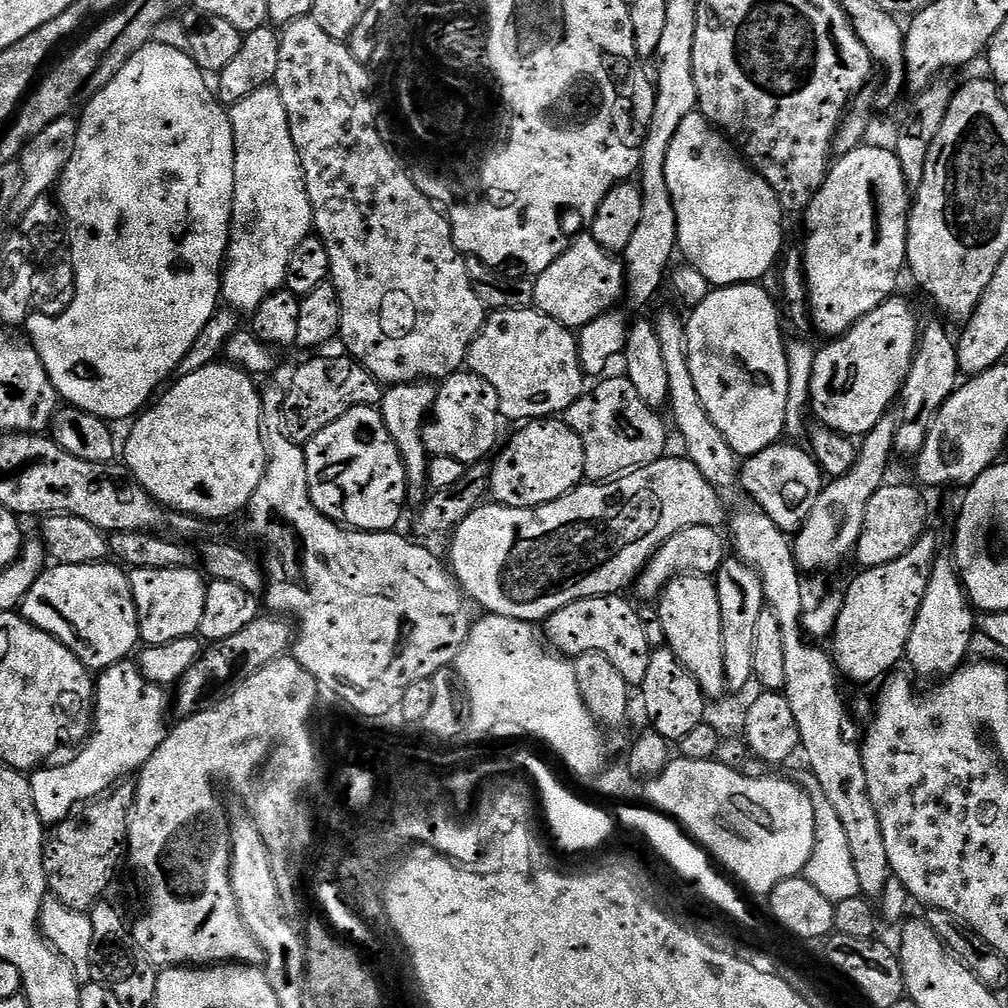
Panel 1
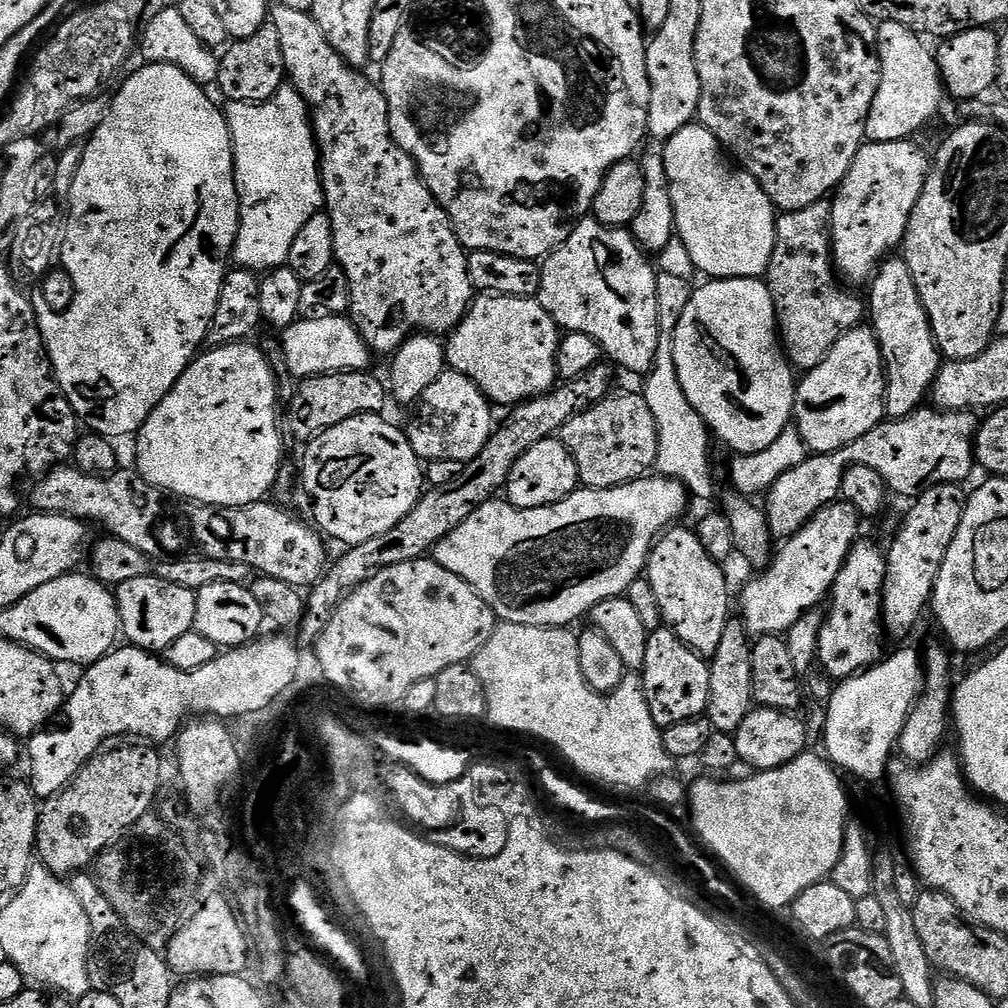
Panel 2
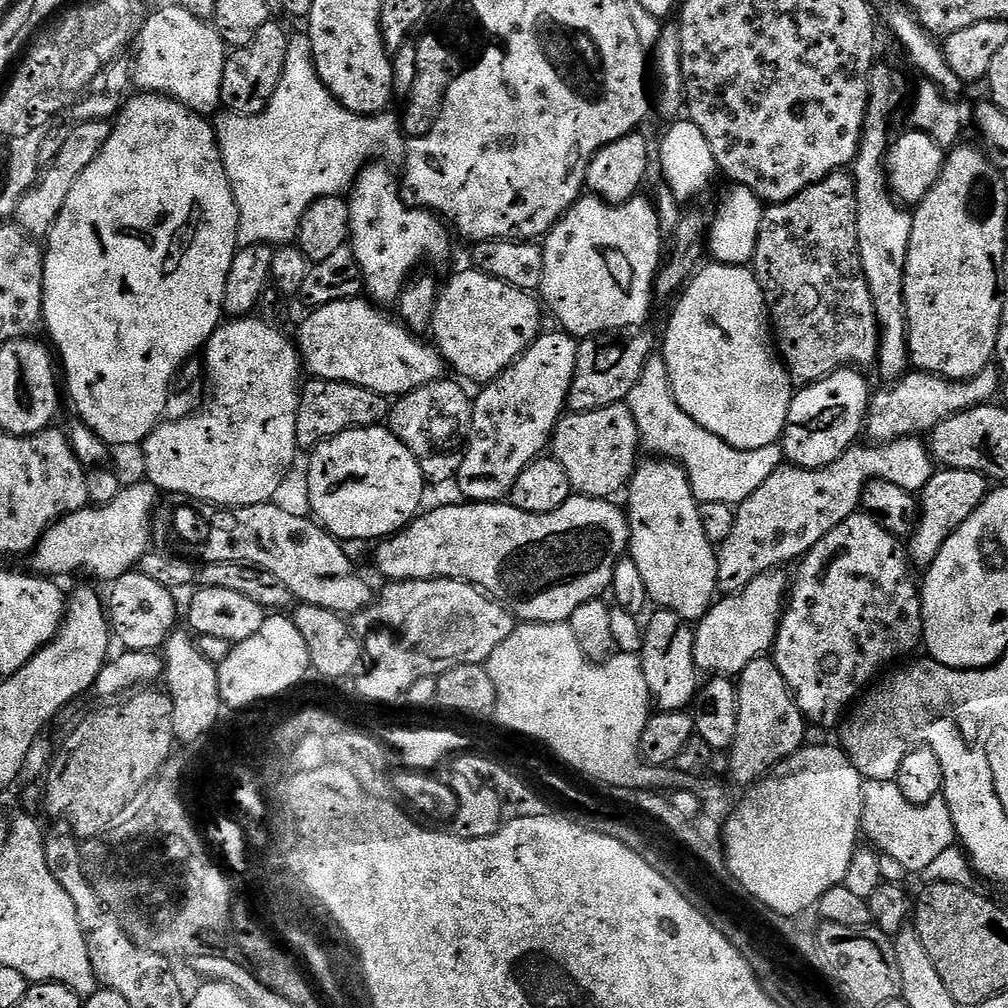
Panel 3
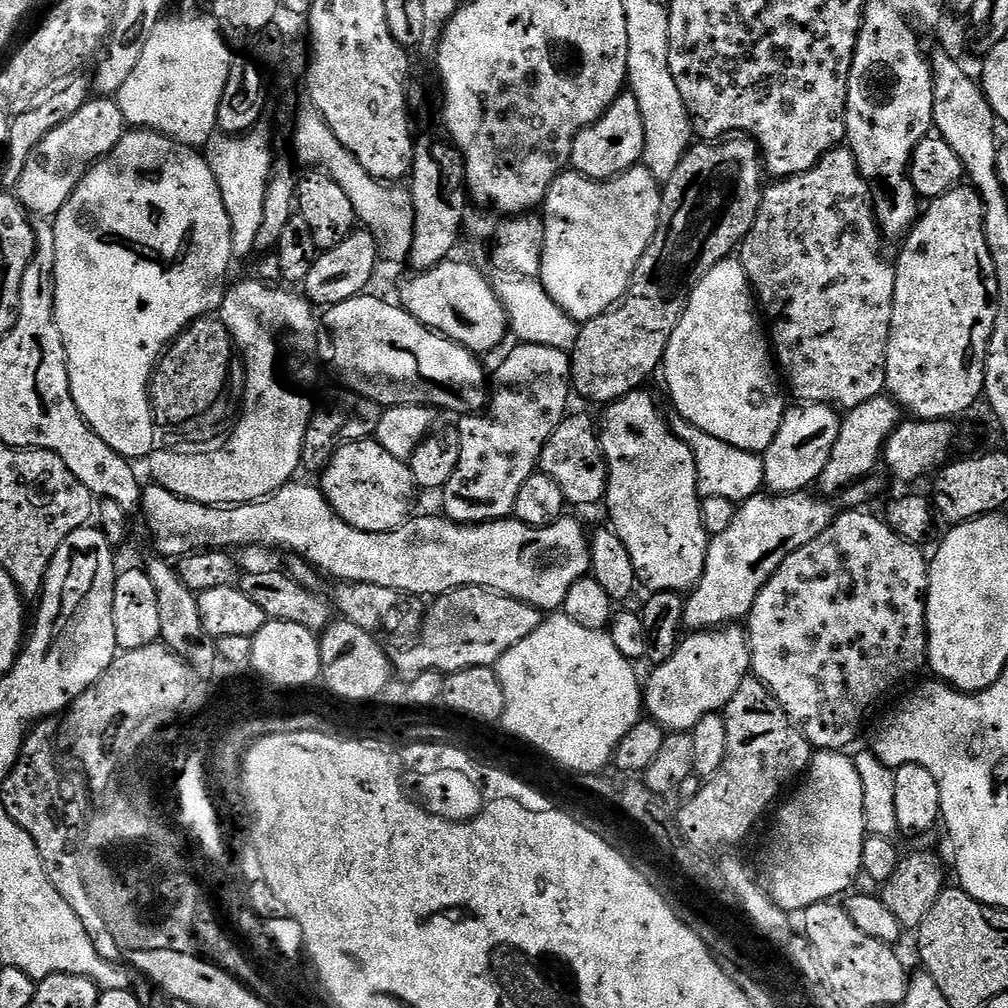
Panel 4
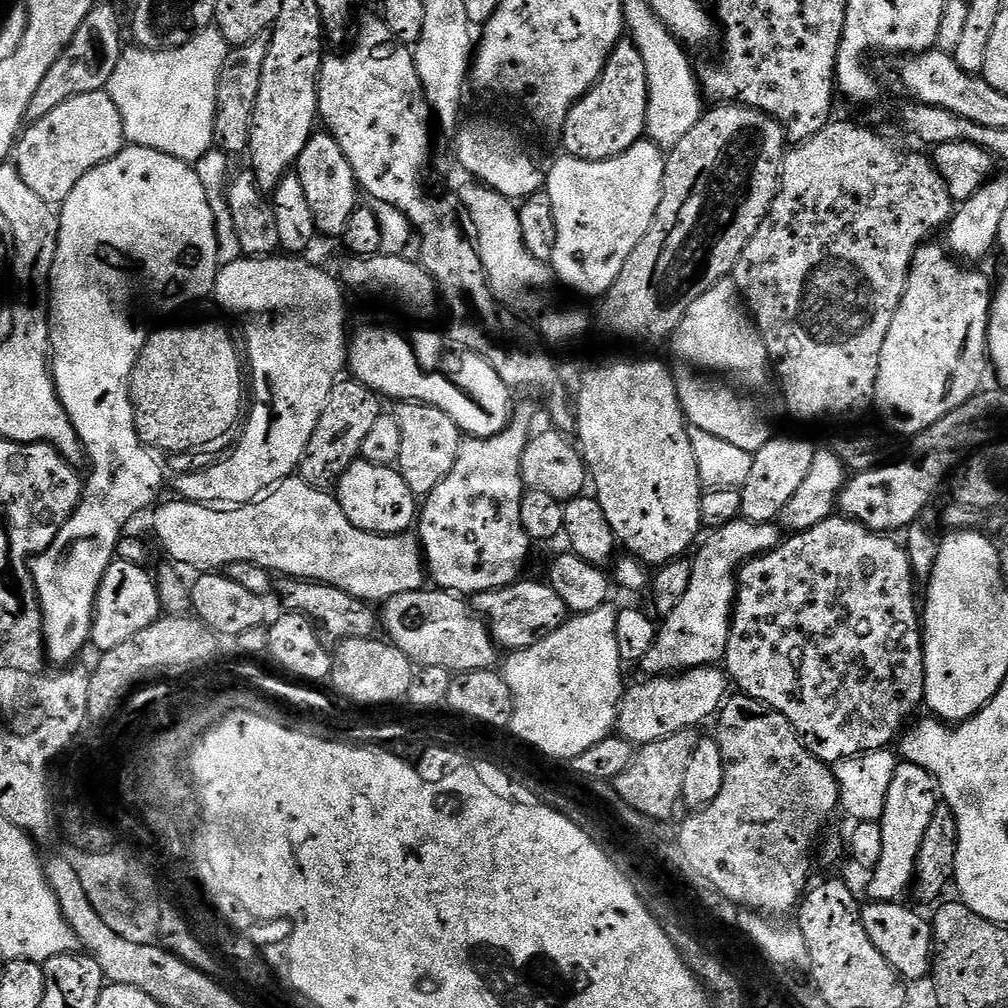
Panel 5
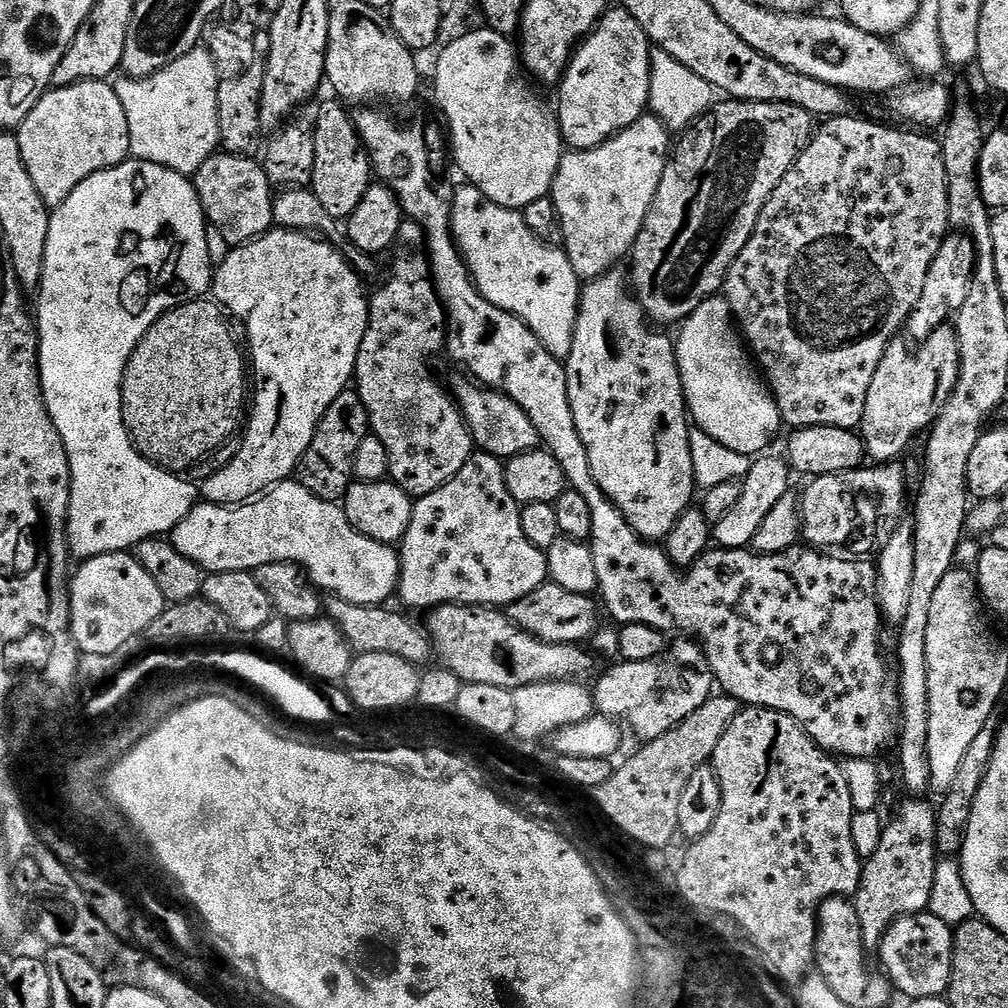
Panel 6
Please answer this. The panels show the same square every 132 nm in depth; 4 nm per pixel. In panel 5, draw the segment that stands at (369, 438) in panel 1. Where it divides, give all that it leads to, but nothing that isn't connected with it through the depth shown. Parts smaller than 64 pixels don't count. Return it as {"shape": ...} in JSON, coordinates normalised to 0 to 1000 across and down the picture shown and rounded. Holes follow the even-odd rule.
{"shape":[[[360,454],[351,457],[339,470],[331,485],[333,497],[337,500],[339,510],[355,526],[370,528],[376,532],[395,532],[406,527],[405,524],[415,516],[415,494],[403,482],[399,470],[392,463],[375,462],[363,458]]]}

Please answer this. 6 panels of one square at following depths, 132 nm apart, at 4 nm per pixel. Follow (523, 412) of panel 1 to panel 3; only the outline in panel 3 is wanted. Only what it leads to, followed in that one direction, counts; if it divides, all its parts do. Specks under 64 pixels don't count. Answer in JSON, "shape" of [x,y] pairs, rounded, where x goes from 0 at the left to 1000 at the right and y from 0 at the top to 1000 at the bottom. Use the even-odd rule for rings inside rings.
{"shape":[[[456,270],[445,276],[441,286],[439,283],[436,287],[427,333],[430,333],[428,336],[431,338],[431,344],[441,362],[447,368],[449,365],[453,374],[461,378],[469,377],[472,383],[479,383],[487,377],[493,377],[521,349],[525,340],[537,332],[536,306],[538,310],[537,299],[529,291],[507,286],[502,280],[486,276],[481,270]]]}

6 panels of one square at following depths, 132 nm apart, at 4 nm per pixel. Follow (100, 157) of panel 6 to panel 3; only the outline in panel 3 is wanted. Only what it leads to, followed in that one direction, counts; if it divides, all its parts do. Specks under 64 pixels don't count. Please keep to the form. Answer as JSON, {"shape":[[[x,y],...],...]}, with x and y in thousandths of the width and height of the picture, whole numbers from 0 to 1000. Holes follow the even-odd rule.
{"shape":[[[84,119],[74,124],[76,127],[63,139],[60,152],[52,159],[52,164],[43,168],[35,187],[25,192],[18,204],[15,217],[21,226],[33,236],[47,235],[52,223],[60,215],[62,204],[65,204],[65,196],[73,185],[73,181],[97,157],[101,145],[105,145],[105,137],[109,137],[111,123],[102,119]],[[48,167],[48,168],[47,168]]]}

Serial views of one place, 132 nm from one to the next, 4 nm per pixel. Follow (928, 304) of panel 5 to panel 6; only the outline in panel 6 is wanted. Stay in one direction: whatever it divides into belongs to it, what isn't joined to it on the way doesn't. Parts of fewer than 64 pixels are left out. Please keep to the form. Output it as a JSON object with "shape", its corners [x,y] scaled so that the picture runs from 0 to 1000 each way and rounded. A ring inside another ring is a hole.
{"shape":[[[938,323],[921,334],[912,342],[909,353],[901,350],[896,336],[890,335],[881,340],[875,359],[871,359],[871,367],[867,367],[867,379],[863,379],[863,391],[859,395],[859,407],[855,411],[855,419],[851,426],[857,434],[857,442],[862,453],[869,458],[889,458],[901,444],[901,439],[909,432],[920,430],[935,411],[938,399],[944,394],[944,388],[952,374],[952,340],[948,338],[948,330]]]}

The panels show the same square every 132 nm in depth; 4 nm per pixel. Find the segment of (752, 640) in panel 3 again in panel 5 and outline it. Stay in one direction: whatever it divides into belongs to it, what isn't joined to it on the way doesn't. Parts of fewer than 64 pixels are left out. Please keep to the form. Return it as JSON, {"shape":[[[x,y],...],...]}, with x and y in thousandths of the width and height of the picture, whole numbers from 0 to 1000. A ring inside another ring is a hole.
{"shape":[[[710,661],[687,663],[683,667],[666,671],[648,671],[640,676],[640,679],[631,679],[628,683],[626,680],[620,686],[611,713],[614,729],[620,730],[629,740],[653,736],[665,728],[689,723],[689,718],[705,710],[707,713],[719,697],[724,684],[723,672]]]}

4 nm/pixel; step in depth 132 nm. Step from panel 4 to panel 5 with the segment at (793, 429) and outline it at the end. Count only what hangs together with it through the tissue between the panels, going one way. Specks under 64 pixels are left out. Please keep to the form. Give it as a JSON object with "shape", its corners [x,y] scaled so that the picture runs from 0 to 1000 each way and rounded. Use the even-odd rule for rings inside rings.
{"shape":[[[773,433],[762,437],[760,442],[747,451],[744,474],[740,474],[734,485],[737,515],[749,520],[764,520],[773,513],[780,498],[784,498],[792,482],[796,482],[800,470],[804,470],[804,458],[810,453],[811,445],[806,444],[804,438],[794,433]]]}

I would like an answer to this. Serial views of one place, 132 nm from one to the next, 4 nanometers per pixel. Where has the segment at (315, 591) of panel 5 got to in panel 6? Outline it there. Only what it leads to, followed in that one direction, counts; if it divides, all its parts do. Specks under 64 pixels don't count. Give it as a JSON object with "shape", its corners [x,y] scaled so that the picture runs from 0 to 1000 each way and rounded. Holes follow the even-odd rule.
{"shape":[[[326,590],[320,596],[319,603],[324,614],[344,635],[350,648],[391,649],[414,661],[425,661],[430,658],[431,644],[429,634],[425,632],[424,622],[417,620],[416,623],[407,612],[400,611],[405,610],[400,606],[388,607],[385,601],[376,599],[348,599],[331,590]]]}

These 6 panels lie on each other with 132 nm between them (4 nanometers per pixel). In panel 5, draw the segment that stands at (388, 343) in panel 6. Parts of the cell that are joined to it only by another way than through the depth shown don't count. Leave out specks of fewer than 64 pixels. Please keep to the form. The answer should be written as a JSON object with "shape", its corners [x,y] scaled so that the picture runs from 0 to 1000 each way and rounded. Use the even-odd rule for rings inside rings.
{"shape":[[[401,399],[392,406],[391,412],[395,423],[399,427],[399,446],[395,457],[395,467],[407,482],[407,486],[414,494],[426,492],[446,470],[450,458],[454,454],[458,430],[455,423],[438,407],[426,401],[410,401]]]}

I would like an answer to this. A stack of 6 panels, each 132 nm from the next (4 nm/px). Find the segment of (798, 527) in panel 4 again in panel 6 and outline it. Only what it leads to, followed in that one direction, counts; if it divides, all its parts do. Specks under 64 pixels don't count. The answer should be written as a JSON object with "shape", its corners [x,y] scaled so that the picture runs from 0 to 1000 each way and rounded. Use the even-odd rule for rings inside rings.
{"shape":[[[687,633],[668,635],[671,636],[668,639],[666,636],[657,649],[641,657],[611,657],[604,667],[596,669],[589,682],[590,705],[620,719],[623,717],[632,735],[657,732],[657,728],[685,712],[688,704],[695,702],[708,689],[706,662],[697,642]]]}

